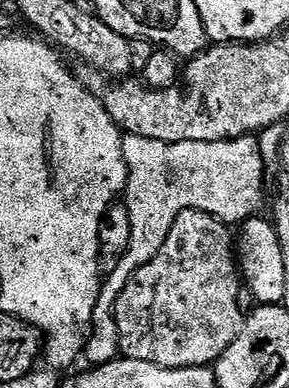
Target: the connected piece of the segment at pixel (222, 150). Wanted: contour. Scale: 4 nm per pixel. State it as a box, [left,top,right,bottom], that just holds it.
[83,136,266,366]

